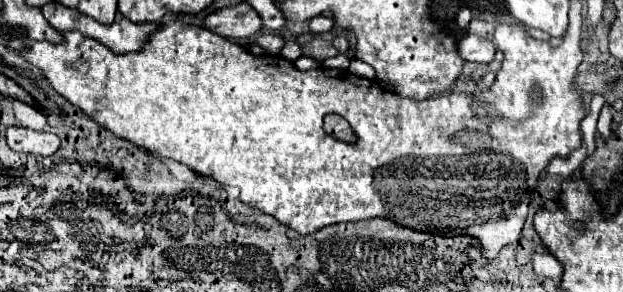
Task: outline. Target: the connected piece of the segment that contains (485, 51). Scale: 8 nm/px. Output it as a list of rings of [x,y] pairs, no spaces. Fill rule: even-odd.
[[[468,34],[458,42],[458,52],[464,60],[468,62],[480,62],[480,64],[490,64],[496,56],[496,48],[490,40],[482,36]]]

